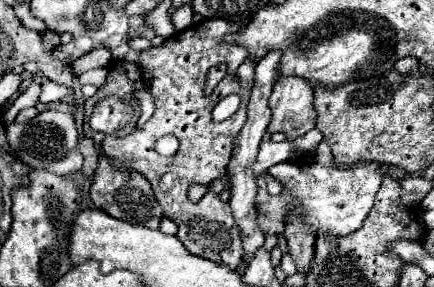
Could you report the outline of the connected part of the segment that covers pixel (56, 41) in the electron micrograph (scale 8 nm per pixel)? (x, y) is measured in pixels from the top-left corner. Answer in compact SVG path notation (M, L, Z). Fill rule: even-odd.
M45 30L40 33L43 36L43 45L45 50L51 53L60 44L60 35L50 30Z

